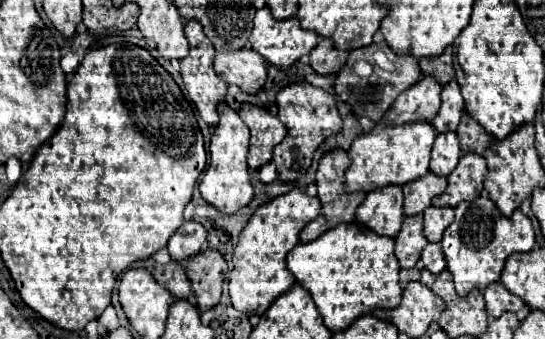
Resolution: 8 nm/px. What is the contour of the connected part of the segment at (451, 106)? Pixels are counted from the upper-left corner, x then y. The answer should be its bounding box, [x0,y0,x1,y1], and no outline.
[433,80,465,132]

